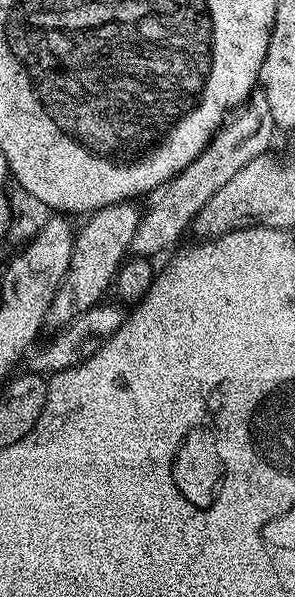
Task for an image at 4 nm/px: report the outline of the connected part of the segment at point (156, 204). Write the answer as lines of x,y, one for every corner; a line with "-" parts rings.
254,90
249,99
217,129
217,133
209,139
208,146
202,150
199,156
179,174
172,176
166,184
161,185
159,191
152,197
152,200
154,199
153,205
149,209
146,207
141,215
139,226
135,228
135,234
131,237
129,252
135,256
157,258
160,252
167,251
184,232
188,233
190,231
192,222
199,214
199,210
203,210
203,206
207,206
210,198
229,179
235,178
235,174
239,174
239,170
243,170
243,166
247,166
247,162
266,155
270,151
269,143
273,140
273,132
275,133
275,125
271,118
271,106
267,103
264,92

